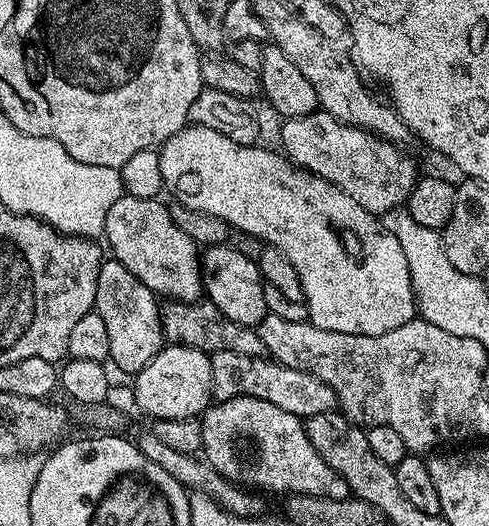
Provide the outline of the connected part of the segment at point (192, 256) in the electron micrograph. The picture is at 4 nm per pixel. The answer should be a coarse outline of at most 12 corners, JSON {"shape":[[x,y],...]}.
{"shape":[[122,195],[103,239],[157,297],[204,296],[201,249],[156,198]]}

